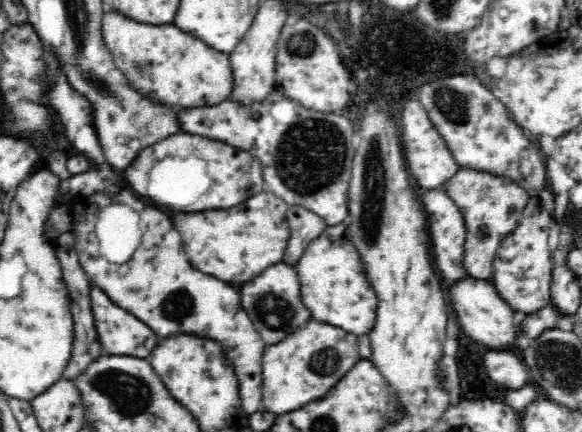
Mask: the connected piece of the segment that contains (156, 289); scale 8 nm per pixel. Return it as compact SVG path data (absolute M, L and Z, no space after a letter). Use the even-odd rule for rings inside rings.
M124 191L122 197L117 200L138 211L142 217L140 225L148 229L144 229L144 239L132 257L122 264L109 263L102 254L98 255L99 250L94 249L94 239L76 239L76 249L73 250L78 251L78 260L84 268L90 286L98 287L116 305L124 307L126 311L132 311L132 315L136 315L138 319L144 319L144 323L148 323L159 337L189 333L220 342L224 346L226 356L236 366L241 401L246 414L261 411L262 353L266 349L266 343L260 339L254 323L244 311L240 303L240 293L234 287L228 287L228 283L212 275L206 275L190 265L184 251L182 233L174 227L172 217L146 205L130 191ZM184 287L192 287L194 295L198 297L198 303L194 301L194 307L184 305L186 303L186 297L182 297Z

